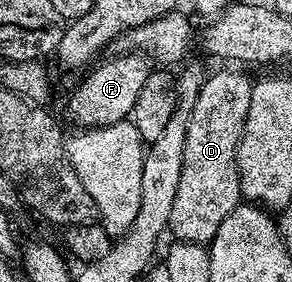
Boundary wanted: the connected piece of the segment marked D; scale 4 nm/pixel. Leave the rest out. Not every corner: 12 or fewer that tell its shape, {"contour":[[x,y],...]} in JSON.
{"contour":[[211,72],[184,135],[169,232],[209,246],[243,200],[251,78]]}

